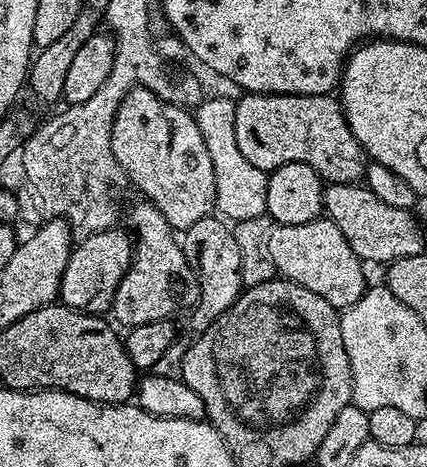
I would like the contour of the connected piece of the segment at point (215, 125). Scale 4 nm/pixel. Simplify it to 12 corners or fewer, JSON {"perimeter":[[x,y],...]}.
{"perimeter":[[234,102],[193,111],[216,172],[217,213],[231,223],[266,214],[267,171],[234,143]]}

